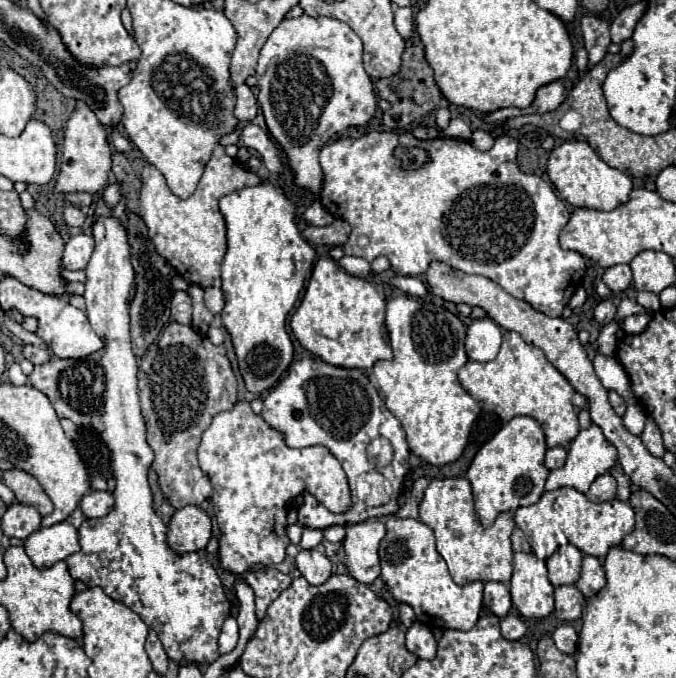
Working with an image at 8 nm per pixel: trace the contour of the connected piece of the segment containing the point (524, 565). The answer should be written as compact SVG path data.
M517 552L513 556L513 578L509 582L513 606L525 618L543 618L553 612L553 586L547 578L547 566L533 552Z

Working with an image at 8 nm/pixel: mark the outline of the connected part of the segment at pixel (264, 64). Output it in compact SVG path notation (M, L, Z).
M307 14L299 18L285 18L269 36L259 54L257 64L257 86L259 104L269 132L277 144L285 150L291 170L295 172L295 182L301 188L319 194L323 172L319 166L319 150L329 142L329 138L349 126L365 126L373 120L377 110L377 92L363 68L363 42L345 24L335 18L311 18Z

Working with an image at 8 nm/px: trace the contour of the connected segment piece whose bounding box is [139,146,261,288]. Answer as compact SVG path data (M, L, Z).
M217 146L213 150L213 156L205 166L205 172L199 180L197 190L187 200L179 200L177 196L171 194L171 190L165 184L165 178L159 174L157 168L153 166L143 168L139 214L149 228L149 234L157 252L161 252L165 260L169 260L169 264L179 272L179 276L185 282L201 286L201 288L209 288L213 280L219 276L223 256L227 250L227 240L225 240L225 220L219 212L217 202L225 194L231 194L235 190L241 190L245 186L253 186L259 182L261 178L249 172L235 158L229 158L223 146Z

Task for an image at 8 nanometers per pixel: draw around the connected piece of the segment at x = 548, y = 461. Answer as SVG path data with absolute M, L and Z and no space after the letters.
M563 446L549 448L549 450L547 450L547 456L545 456L545 466L547 466L549 470L561 468L561 464L565 464L565 458L567 458L567 452L565 452Z

